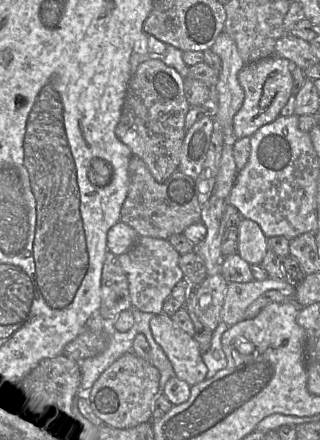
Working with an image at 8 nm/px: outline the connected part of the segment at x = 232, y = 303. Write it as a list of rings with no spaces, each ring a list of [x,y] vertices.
[[[271,278],[266,280],[252,280],[247,283],[228,283],[221,322],[232,326],[244,320],[244,314],[250,304],[268,290],[278,290],[293,297],[295,288],[286,280],[277,281]]]

